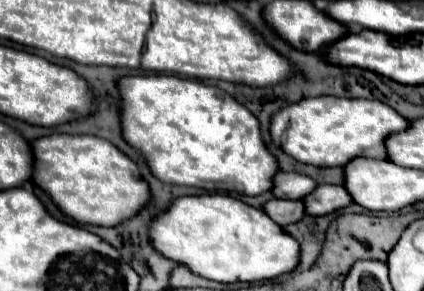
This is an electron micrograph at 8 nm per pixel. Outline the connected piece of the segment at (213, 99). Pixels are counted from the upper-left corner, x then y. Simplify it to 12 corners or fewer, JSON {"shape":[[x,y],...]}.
{"shape":[[120,78],[122,134],[164,184],[258,196],[278,160],[230,94]]}

